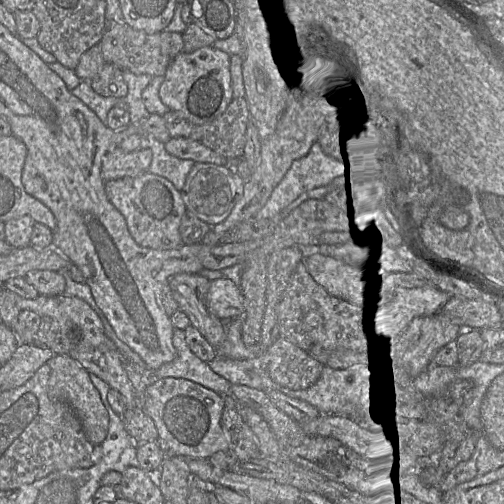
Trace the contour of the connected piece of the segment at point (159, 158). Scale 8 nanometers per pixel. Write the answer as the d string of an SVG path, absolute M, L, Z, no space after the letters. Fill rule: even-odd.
M141 135L140 148L152 150L149 171L169 180L178 191L182 191L187 176L196 164L192 160L180 159L170 155L165 144L151 135Z

